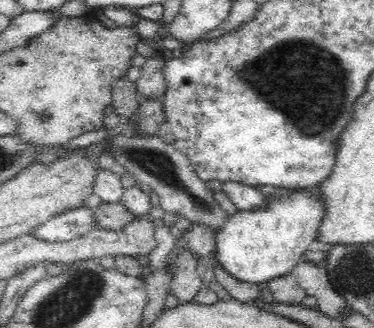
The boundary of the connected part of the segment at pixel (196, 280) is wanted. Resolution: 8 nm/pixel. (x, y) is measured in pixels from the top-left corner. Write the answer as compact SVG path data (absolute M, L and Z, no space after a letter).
M181 246L177 253L177 259L175 259L177 269L171 279L170 291L181 305L194 301L197 291L203 286L197 272L198 259L199 257L190 253L187 247Z

